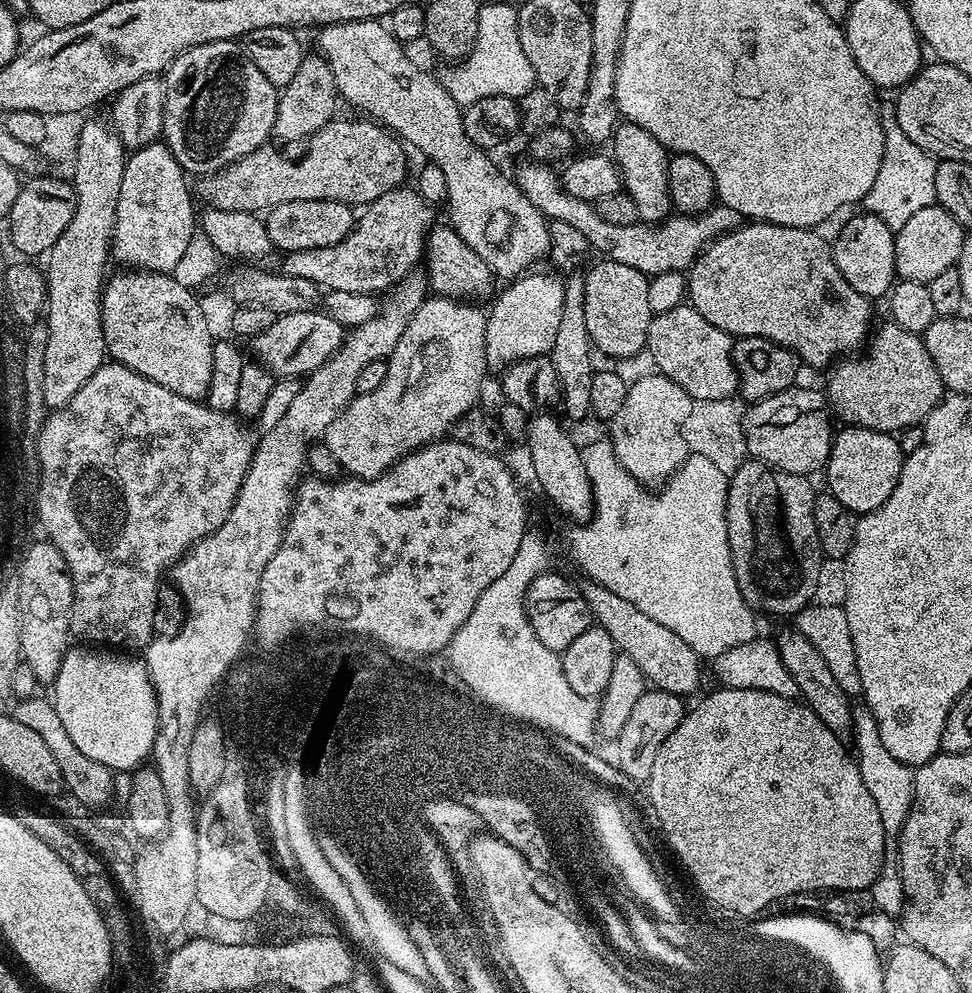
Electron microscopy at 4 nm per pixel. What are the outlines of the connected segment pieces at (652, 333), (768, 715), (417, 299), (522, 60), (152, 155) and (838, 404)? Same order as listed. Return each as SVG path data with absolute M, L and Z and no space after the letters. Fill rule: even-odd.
M683 302L676 308L665 312L655 313L650 322L648 331L648 343L646 345L647 355L652 355L652 360L656 363L655 371L674 383L692 396L693 400L700 399L730 399L737 395L740 386L740 375L736 373L736 367L732 361L732 346L734 340L728 333L718 330L698 310L693 308L691 303Z
M723 686L717 689L717 692L712 692L709 696L701 695L701 700L685 711L682 722L674 730L674 734L670 734L666 742L662 742L652 761L652 769L646 781L646 793L652 799L660 820L663 839L672 837L672 843L679 849L680 856L687 861L688 868L695 873L700 887L712 900L720 900L720 904L728 904L728 908L740 909L740 912L750 912L750 896L764 896L764 884L784 884L784 893L787 896L795 892L849 892L859 888L871 889L884 866L886 837L882 814L878 814L878 806L874 806L874 798L870 798L870 790L866 790L862 782L860 766L853 753L844 749L845 741L835 736L818 718L818 714L814 714L814 710L810 710L808 705L799 699L782 698L782 694L766 690L742 690Z
M409 274L400 283L392 285L379 305L377 315L372 320L353 327L345 335L344 344L339 350L301 383L294 402L286 409L278 426L267 429L264 436L257 439L252 464L242 482L240 493L236 495L240 509L252 508L256 520L268 518L272 526L276 526L278 522L286 522L286 513L290 508L290 489L301 475L299 472L305 471L308 448L323 437L330 422L334 422L334 418L338 418L344 407L358 395L356 387L362 370L366 370L370 362L387 360L391 356L410 318L414 318L414 314L424 305L430 292L428 281L423 275L416 275Z
M487 4L480 10L480 25L476 35L476 44L457 68L449 70L442 76L442 83L461 106L478 102L491 96L511 96L519 98L529 90L537 87L536 75L522 50L518 38L517 9L508 4Z
M163 142L137 148L125 159L110 249L115 262L132 270L175 271L198 232L198 208L192 205L194 192L187 179L184 167Z
M891 322L878 328L863 354L841 359L827 373L826 399L835 419L844 420L840 422L845 425L899 434L905 428L921 427L944 399L946 389L930 350L917 333Z

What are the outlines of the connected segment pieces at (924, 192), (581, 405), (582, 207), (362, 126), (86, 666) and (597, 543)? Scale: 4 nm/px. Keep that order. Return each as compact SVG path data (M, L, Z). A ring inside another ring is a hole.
M885 115L882 166L878 166L878 178L874 178L874 186L870 186L870 190L864 196L863 211L882 218L882 222L886 222L886 226L893 230L906 226L906 221L917 210L926 210L926 206L936 203L934 174L937 163L935 156L922 150L918 142L910 142L910 138L902 134L902 130L896 124L895 115Z
M581 273L567 277L564 283L563 310L558 335L550 353L552 368L556 372L560 389L560 402L565 412L574 420L580 420L591 413L590 387L593 382L593 347L586 328L585 316L585 280Z
M527 163L514 172L514 179L522 194L534 202L536 209L545 218L549 221L561 220L574 226L586 238L591 249L600 251L601 257L634 266L634 270L649 278L666 274L667 271L687 273L700 253L705 252L719 236L725 236L742 223L738 210L730 210L730 206L716 202L697 216L672 214L658 224L637 222L630 226L614 226L614 222L606 222L606 218L600 216L600 209L595 203L569 194L561 184L559 175L555 171L552 173L547 163Z
M333 118L322 130L308 137L303 145L304 153L297 160L283 156L275 143L263 144L258 150L246 154L238 162L226 166L221 172L203 177L200 185L195 185L194 192L205 201L207 207L218 210L242 210L243 212L263 213L265 210L277 208L286 202L302 202L303 200L333 200L349 206L367 206L382 198L390 190L401 187L408 176L408 156L405 145L383 124L371 119L340 120Z
M88 646L80 647L84 648L69 647L56 675L54 705L62 724L70 734L71 741L82 750L83 754L86 754L86 757L94 758L95 762L100 762L117 773L124 772L127 768L139 769L145 763L143 760L147 761L152 755L158 722L156 692L152 689L152 683L148 677L148 667L144 665L143 659L131 660L128 657L131 655L121 654L116 650L93 650Z
M608 438L592 440L588 445L585 443L580 453L582 466L586 466L586 474L590 474L596 512L588 523L571 529L568 548L572 551L573 562L588 575L585 577L593 584L606 586L606 590L614 590L618 598L634 602L642 614L674 630L674 634L678 634L678 638L682 638L682 642L702 658L718 657L734 646L757 639L757 613L742 598L732 569L724 517L729 477L709 458L692 454L683 467L666 480L661 492L647 492L649 489L620 465Z

